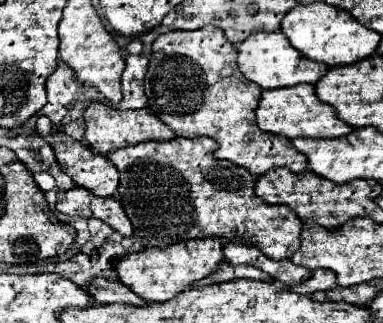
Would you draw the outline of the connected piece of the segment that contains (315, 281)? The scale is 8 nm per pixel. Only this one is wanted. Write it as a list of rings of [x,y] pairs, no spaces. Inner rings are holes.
[[[316,269],[316,271],[312,271],[308,283],[296,285],[296,287],[290,287],[290,289],[296,291],[296,293],[302,293],[302,295],[310,295],[310,293],[314,293],[314,291],[328,291],[328,289],[332,289],[332,287],[338,287],[336,279],[338,279],[338,277],[336,277],[334,271]]]

